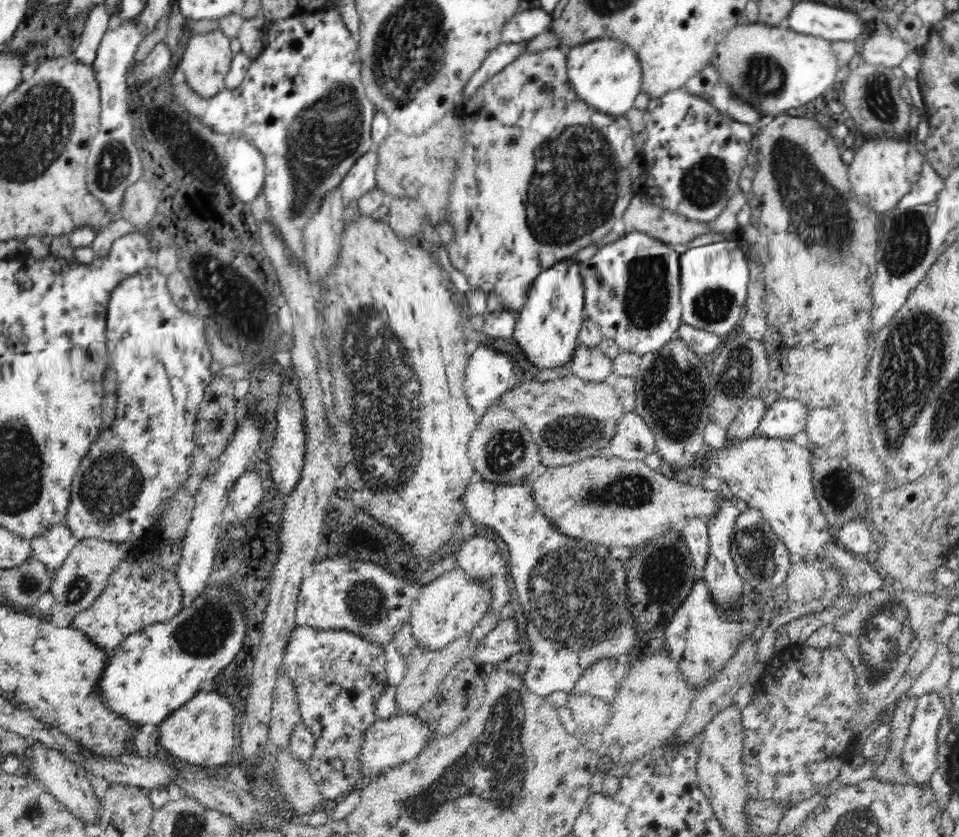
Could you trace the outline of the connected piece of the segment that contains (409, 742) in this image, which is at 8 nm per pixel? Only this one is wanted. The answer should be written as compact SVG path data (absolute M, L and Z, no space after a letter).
M397 713L387 719L378 719L377 722L367 729L363 744L361 745L360 759L362 759L362 783L378 774L406 764L416 758L424 747L430 742L433 729L418 713Z

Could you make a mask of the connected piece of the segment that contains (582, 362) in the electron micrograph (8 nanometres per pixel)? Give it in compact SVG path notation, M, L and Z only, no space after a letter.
M578 346L569 367L569 373L593 382L612 380L612 372L612 359L601 346Z

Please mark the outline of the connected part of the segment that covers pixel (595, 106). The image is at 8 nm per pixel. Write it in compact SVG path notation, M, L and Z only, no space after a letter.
M600 38L573 46L566 56L570 85L592 110L625 115L642 91L642 67L636 51L618 39Z

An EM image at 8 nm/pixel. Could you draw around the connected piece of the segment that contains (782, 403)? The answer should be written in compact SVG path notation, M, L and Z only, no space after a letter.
M778 399L764 411L756 434L798 439L805 430L807 409L807 406L795 400Z

